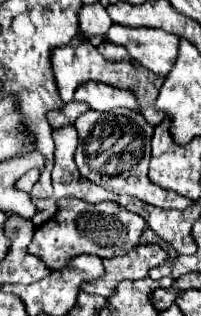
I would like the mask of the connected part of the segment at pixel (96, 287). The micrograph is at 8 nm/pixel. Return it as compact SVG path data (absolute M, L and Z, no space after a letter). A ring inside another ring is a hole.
M136 245L136 249L132 249L126 255L102 259L106 275L92 283L84 283L82 291L90 293L90 295L108 297L108 293L112 293L112 289L116 289L116 285L120 281L144 279L148 275L150 267L156 267L156 265L164 263L166 259L168 259L166 251L158 245Z

